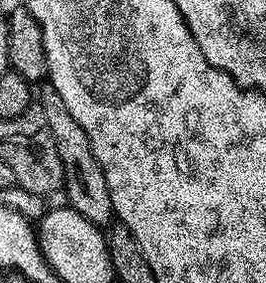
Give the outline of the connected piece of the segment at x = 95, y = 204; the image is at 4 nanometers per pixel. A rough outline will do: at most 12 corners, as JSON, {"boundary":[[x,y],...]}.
{"boundary":[[52,85],[38,106],[58,148],[67,205],[101,228],[114,215],[106,172]]}

